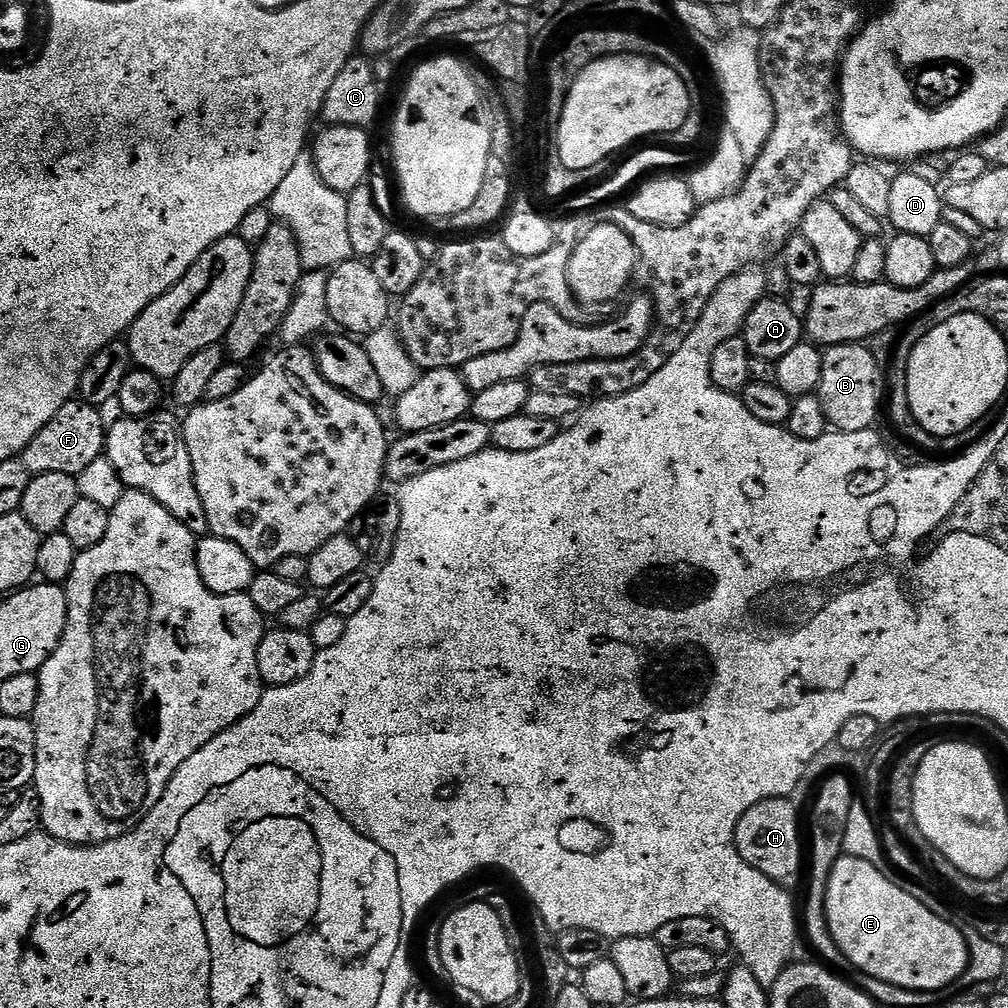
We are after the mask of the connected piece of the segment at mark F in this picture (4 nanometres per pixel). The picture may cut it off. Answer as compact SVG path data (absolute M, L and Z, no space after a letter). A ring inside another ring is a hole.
M73 398L67 400L34 434L32 441L24 447L22 459L29 474L37 472L58 472L67 476L79 476L90 461L105 455L106 452L106 423L100 417L101 409L94 404L85 404L83 399Z

